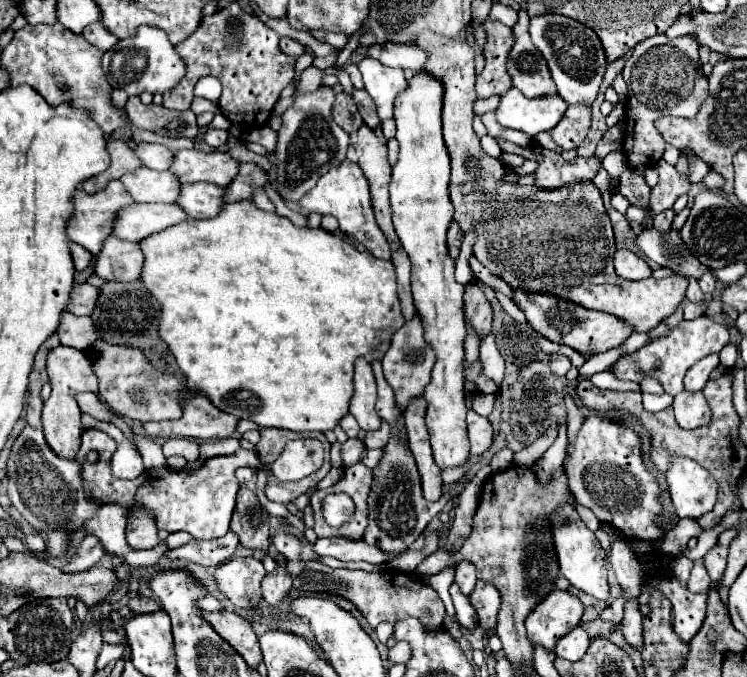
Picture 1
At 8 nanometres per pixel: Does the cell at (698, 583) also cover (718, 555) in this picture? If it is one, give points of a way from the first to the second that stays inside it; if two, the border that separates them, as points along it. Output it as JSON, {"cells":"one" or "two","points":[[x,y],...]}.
{"cells":"two","points":[[703,563],[704,567],[707,569],[710,579],[712,580],[713,586]]}

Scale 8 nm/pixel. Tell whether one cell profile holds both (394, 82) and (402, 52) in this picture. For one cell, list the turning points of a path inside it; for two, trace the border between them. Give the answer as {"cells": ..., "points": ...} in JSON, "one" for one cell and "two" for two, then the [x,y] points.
{"cells":"two","points":[[365,56],[370,56],[374,59],[378,59],[380,63],[383,63],[388,67],[400,68],[403,70]]}

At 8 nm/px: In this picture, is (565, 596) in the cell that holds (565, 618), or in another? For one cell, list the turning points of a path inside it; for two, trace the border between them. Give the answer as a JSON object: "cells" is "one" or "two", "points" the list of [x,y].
{"cells":"one","points":[[563,607]]}

